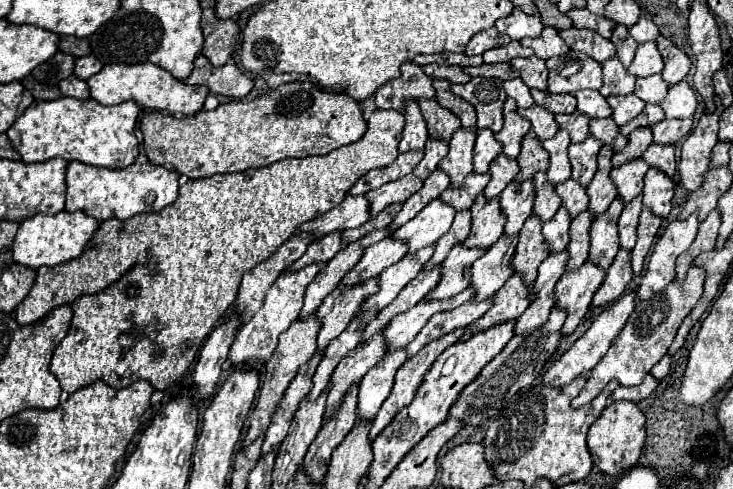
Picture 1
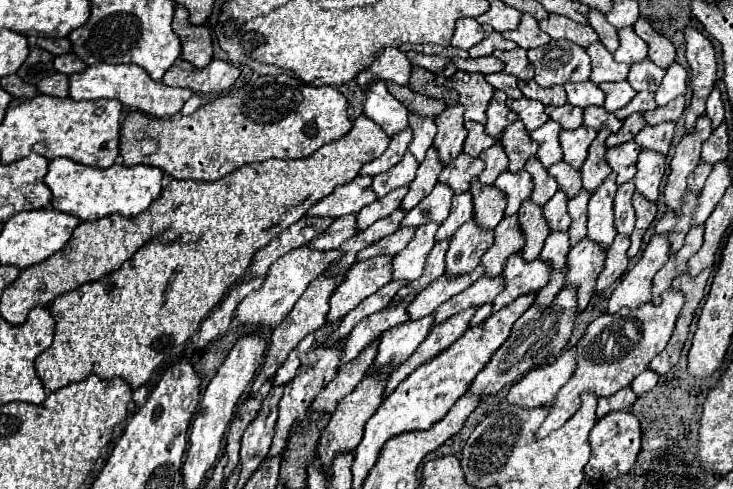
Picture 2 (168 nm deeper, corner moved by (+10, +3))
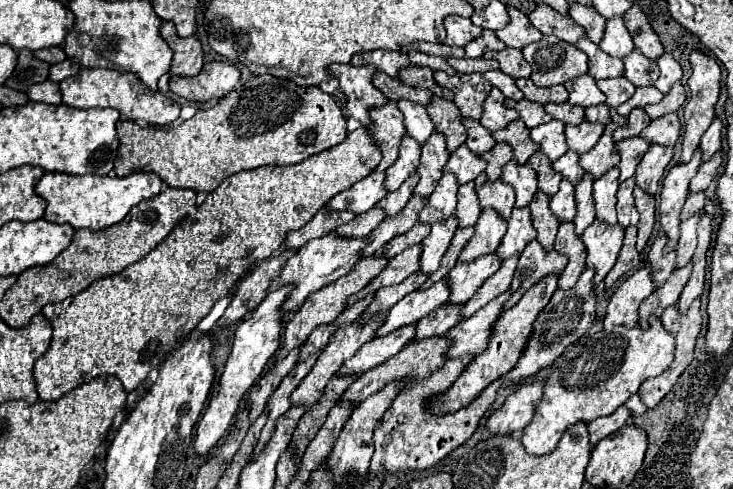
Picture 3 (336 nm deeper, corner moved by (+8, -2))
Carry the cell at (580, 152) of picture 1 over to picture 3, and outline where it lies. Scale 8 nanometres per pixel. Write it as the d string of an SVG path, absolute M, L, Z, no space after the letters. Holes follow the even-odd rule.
M583 121L581 125L565 125L565 139L571 151L577 155L583 155L595 147L603 133L603 125L599 123L587 123Z

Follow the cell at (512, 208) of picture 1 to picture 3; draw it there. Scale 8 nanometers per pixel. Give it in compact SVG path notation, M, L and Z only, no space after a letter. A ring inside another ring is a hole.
M515 161L507 163L503 167L501 181L513 185L515 195L517 195L515 207L527 207L529 201L533 199L533 195L537 193L537 175L527 163L525 165L517 165Z

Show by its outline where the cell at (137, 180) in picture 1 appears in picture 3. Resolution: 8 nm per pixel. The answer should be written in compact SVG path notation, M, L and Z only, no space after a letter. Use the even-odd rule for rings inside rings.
M45 173L37 183L35 191L47 201L45 219L53 223L71 223L75 229L105 229L125 219L131 207L143 199L151 199L161 193L163 181L155 173L131 173L127 177L97 177L97 175L67 175L67 173Z

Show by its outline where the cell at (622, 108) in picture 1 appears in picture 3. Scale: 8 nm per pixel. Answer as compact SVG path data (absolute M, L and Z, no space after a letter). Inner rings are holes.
M615 77L615 79L597 81L597 87L599 87L599 89L605 93L605 97L607 97L605 105L607 105L607 107L613 107L613 109L617 109L621 103L625 103L625 101L635 93L633 83L629 83L625 77Z

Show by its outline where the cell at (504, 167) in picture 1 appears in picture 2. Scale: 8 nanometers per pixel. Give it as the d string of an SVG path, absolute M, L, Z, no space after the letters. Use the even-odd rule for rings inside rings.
M495 142L491 148L485 150L485 170L481 172L479 180L483 184L493 184L497 180L497 176L507 168L507 154L501 146L501 142Z

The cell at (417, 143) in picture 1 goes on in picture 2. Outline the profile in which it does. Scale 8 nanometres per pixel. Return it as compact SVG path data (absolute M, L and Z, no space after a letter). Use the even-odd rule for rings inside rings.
M371 82L365 90L365 102L363 106L369 106L367 108L367 116L379 124L387 136L393 136L395 132L403 130L409 122L407 122L407 108L397 100L393 98L389 92L387 92L387 86L385 82Z

